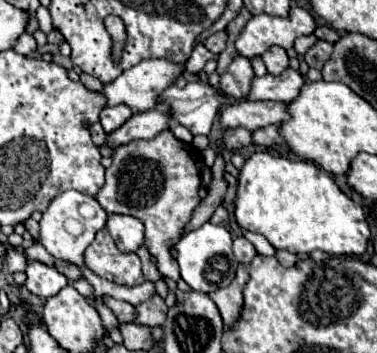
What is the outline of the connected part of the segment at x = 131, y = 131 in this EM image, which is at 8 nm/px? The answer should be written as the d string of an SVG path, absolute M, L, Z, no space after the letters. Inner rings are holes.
M156 106L148 112L138 112L134 114L130 120L126 120L118 130L114 130L112 134L108 134L108 146L120 146L132 140L150 140L156 134L160 134L162 130L168 128L172 118L168 118L168 114L164 114L164 106Z

